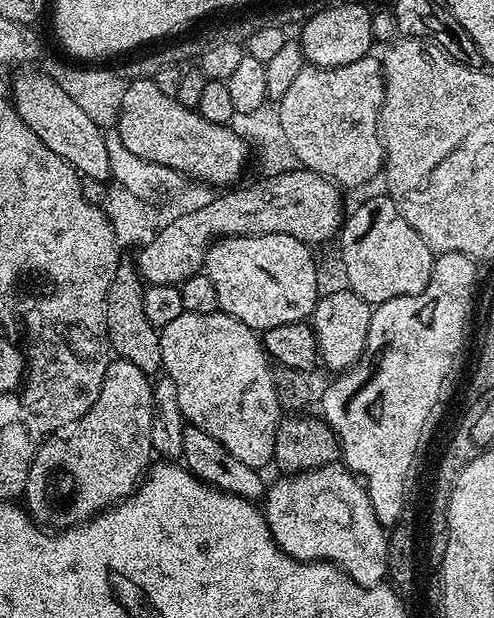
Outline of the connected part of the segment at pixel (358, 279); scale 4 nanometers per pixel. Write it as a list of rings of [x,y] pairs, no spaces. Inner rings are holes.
[[[381,194],[364,200],[356,209],[347,213],[338,233],[340,260],[344,263],[347,287],[367,304],[390,302],[390,298],[402,298],[426,290],[432,273],[434,253],[428,245],[402,218],[391,196]]]

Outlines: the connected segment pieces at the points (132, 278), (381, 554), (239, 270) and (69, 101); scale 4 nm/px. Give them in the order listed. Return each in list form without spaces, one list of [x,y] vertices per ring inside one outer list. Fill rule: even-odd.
[[[121,262],[116,265],[116,273],[110,282],[110,290],[106,294],[106,330],[108,331],[109,349],[119,359],[134,362],[138,370],[156,374],[162,368],[162,346],[160,334],[152,327],[143,305],[145,281],[142,279],[135,263]]]
[[[333,462],[310,472],[284,474],[279,478],[281,480],[276,480],[273,484],[271,481],[267,485],[262,511],[280,551],[301,562],[331,562],[363,588],[373,588],[375,584],[385,583],[388,575],[389,533],[385,525],[378,522],[361,477],[355,472],[349,472],[343,463]]]
[[[290,234],[222,236],[209,244],[202,272],[210,278],[210,282],[214,282],[214,290],[218,290],[220,311],[253,330],[286,326],[290,322],[307,321],[322,295],[312,252],[309,245],[298,242],[298,238],[290,238]]]
[[[40,70],[24,72],[13,82],[10,100],[22,122],[26,122],[26,126],[30,126],[30,130],[34,130],[40,141],[54,150],[54,154],[70,162],[81,177],[89,176],[102,181],[111,177],[110,154],[106,154],[104,141],[105,129],[92,122],[74,99],[58,86],[58,82]]]

